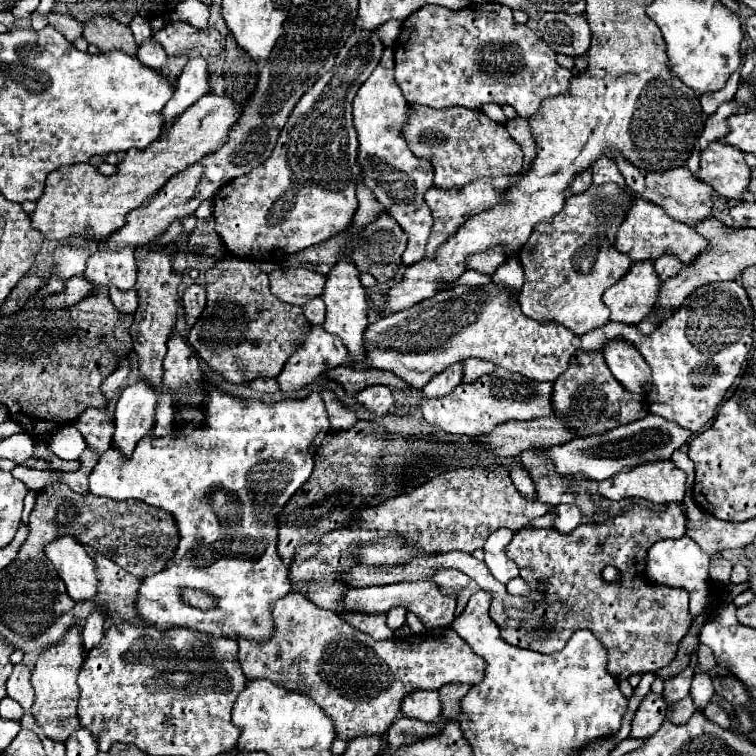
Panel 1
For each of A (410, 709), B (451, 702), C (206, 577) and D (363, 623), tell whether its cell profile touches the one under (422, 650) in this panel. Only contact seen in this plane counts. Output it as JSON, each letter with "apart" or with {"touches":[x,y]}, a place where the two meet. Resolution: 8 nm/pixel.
{"A":{"touches":[412,693]},"B":{"touches":[455,683]},"C":{"touches":[273,624]},"D":{"touches":[362,631]}}

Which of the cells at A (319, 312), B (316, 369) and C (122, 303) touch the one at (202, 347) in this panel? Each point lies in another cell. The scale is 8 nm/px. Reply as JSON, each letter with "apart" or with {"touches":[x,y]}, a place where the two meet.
{"A":{"touches":[306,317]},"B":{"touches":[294,352]},"C":"apart"}

